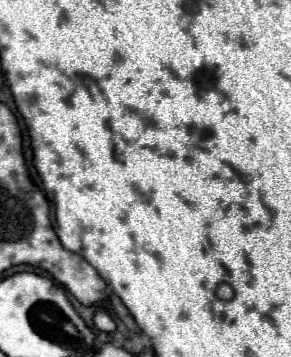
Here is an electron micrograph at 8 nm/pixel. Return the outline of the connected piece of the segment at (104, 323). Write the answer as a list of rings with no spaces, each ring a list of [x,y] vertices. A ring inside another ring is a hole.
[[[97,310],[97,314],[95,314],[93,322],[95,322],[95,328],[97,328],[97,330],[101,330],[101,332],[111,334],[111,332],[115,330],[115,322],[113,322],[113,318],[111,318],[105,310]]]

